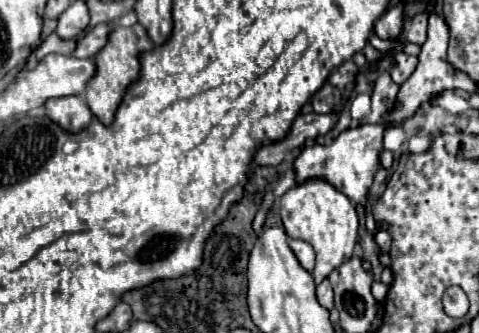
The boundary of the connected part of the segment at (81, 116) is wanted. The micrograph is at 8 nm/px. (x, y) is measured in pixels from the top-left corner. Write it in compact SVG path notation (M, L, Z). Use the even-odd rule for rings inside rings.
M82 95L48 99L48 103L44 103L44 109L46 109L46 115L66 131L80 131L92 119L92 111L86 105Z

